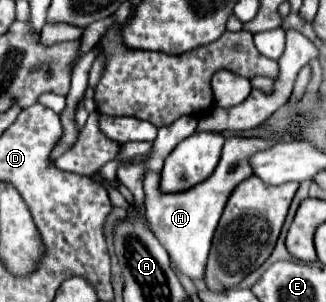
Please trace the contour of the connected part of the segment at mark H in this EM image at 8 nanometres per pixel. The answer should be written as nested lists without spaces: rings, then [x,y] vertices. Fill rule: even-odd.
[[[227,136],[221,160],[215,168],[215,172],[203,180],[203,184],[195,184],[195,188],[189,188],[187,192],[159,192],[159,176],[149,172],[143,180],[145,188],[145,208],[147,218],[151,222],[151,228],[159,242],[165,246],[169,256],[173,258],[175,266],[187,274],[189,278],[203,278],[207,254],[211,248],[211,238],[217,228],[217,222],[223,214],[223,208],[231,196],[231,192],[237,188],[239,182],[253,176],[251,164],[247,160],[261,150],[267,150],[275,144],[279,144],[281,138],[241,138],[241,136]]]

